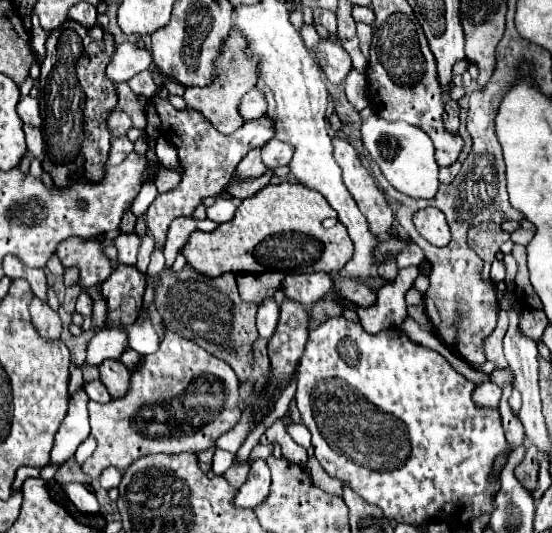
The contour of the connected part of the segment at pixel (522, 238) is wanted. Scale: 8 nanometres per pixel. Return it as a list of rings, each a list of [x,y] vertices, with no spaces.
[[[522,220],[520,224],[522,224],[522,226],[520,226],[516,232],[512,232],[510,238],[512,238],[516,244],[524,244],[524,246],[526,246],[526,244],[532,240],[532,236],[534,236],[534,224],[530,224],[528,220]]]

